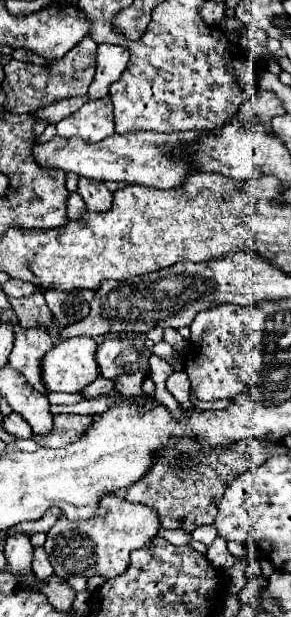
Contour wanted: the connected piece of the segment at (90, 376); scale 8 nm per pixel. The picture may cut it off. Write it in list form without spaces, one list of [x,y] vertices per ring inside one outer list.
[[[88,336],[68,338],[56,344],[42,360],[42,378],[46,388],[52,392],[80,392],[92,384],[100,376],[100,368],[96,368],[96,348],[96,340]]]

